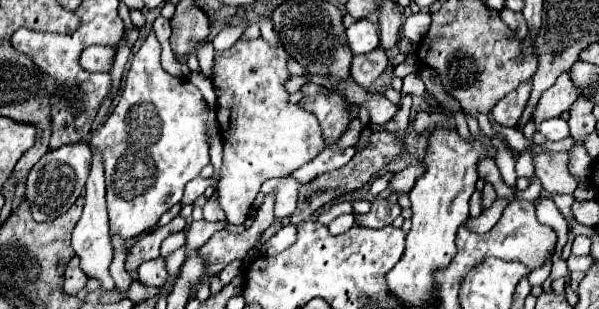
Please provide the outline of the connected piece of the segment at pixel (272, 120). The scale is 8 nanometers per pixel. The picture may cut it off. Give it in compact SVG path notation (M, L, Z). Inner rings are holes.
M265 39L237 41L229 51L215 55L217 121L223 137L223 167L217 185L219 203L231 225L243 225L265 179L287 177L323 151L319 123L313 115L287 103L283 89L287 73L283 47L271 49Z

